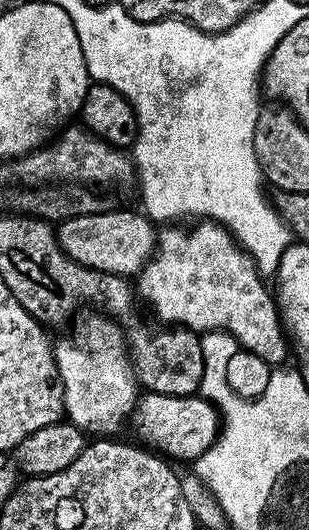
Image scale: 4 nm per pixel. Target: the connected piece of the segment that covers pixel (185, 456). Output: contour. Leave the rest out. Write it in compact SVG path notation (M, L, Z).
M141 393L136 399L136 406L132 409L130 423L145 438L153 451L159 452L165 459L173 460L177 458L180 462L195 463L197 458L201 458L207 450L211 448L220 437L222 419L219 410L212 403L206 401L196 394L190 396L166 396L165 394Z

